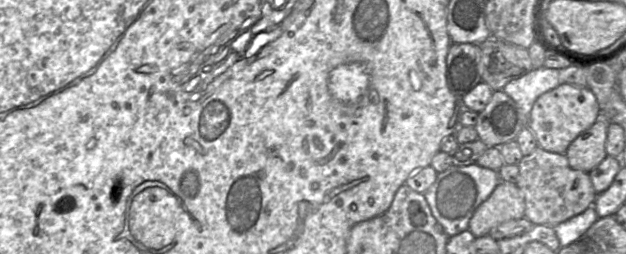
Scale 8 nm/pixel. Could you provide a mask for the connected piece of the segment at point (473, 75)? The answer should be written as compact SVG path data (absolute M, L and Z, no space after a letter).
M451 43L446 56L448 88L462 98L482 81L480 44Z

